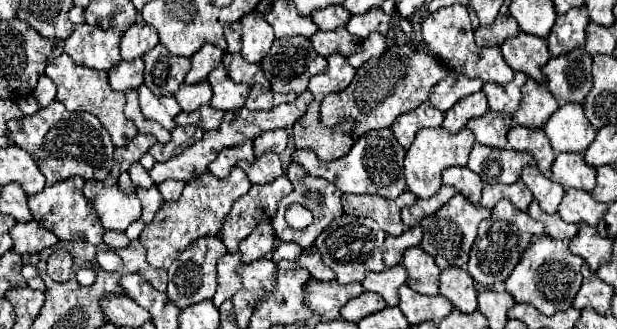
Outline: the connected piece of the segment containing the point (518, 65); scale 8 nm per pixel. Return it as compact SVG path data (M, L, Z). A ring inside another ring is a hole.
M519 33L513 39L507 39L501 45L505 63L517 73L523 71L525 75L533 77L537 83L545 83L545 75L541 67L549 61L551 53L547 51L547 41L543 37Z

